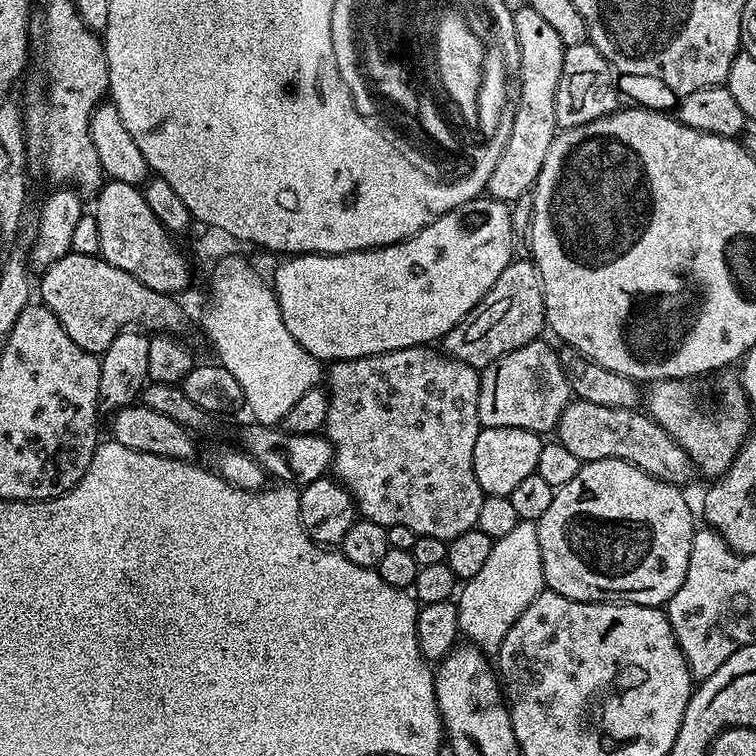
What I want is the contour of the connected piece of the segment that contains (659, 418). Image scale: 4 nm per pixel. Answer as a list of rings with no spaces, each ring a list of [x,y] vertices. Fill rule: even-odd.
[[[657,380],[646,392],[646,411],[653,420],[656,420],[682,450],[692,460],[695,471],[708,478],[719,478],[724,471],[734,462],[739,454],[744,441],[750,435],[748,429],[748,411],[750,405],[744,389],[739,383],[732,382],[720,392],[720,412],[713,416],[707,416],[704,412],[696,409],[696,396],[692,393],[691,383],[688,380]]]

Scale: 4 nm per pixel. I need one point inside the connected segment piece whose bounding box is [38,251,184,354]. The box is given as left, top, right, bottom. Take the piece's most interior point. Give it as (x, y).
(93, 301)

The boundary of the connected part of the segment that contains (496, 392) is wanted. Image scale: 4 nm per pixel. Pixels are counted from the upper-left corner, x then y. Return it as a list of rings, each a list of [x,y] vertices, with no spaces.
[[[541,338],[530,341],[526,346],[518,346],[518,350],[510,350],[510,354],[502,354],[480,372],[478,418],[483,427],[517,428],[541,434],[551,433],[555,429],[556,423],[562,418],[562,410],[566,410],[573,395],[560,361],[560,353],[555,347],[552,349],[546,340]]]

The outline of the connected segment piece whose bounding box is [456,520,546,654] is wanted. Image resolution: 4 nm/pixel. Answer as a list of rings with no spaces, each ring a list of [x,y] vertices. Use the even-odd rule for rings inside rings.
[[[522,520],[518,526],[514,526],[514,530],[510,530],[510,534],[492,542],[490,555],[482,565],[482,570],[478,570],[478,574],[474,574],[474,578],[463,581],[456,604],[461,637],[467,643],[475,644],[485,654],[499,653],[510,626],[514,626],[514,622],[518,622],[518,618],[522,618],[522,610],[526,610],[526,606],[530,606],[530,602],[534,602],[534,598],[538,598],[538,594],[545,591],[545,588],[542,550],[538,546],[536,524],[530,520]]]

